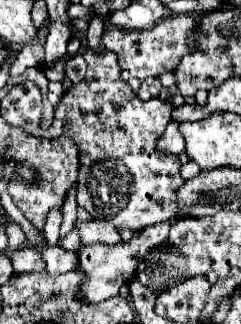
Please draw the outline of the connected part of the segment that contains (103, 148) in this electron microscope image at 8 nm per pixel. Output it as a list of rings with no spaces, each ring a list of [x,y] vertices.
[[[101,46],[101,54],[87,48],[83,52],[83,58],[87,62],[87,76],[83,82],[79,82],[77,90],[69,90],[61,96],[59,104],[55,106],[55,120],[49,130],[39,132],[43,138],[53,138],[61,134],[75,136],[79,144],[79,192],[77,192],[77,204],[85,208],[95,220],[105,220],[113,224],[115,228],[131,228],[141,230],[145,226],[151,226],[155,222],[171,220],[179,216],[179,204],[175,198],[175,192],[179,186],[183,186],[183,178],[179,174],[181,162],[177,156],[165,156],[157,152],[157,140],[163,136],[167,124],[171,122],[171,110],[173,106],[169,102],[163,102],[159,98],[151,98],[147,102],[139,100],[119,78],[119,62],[115,58],[115,52],[105,50]]]

